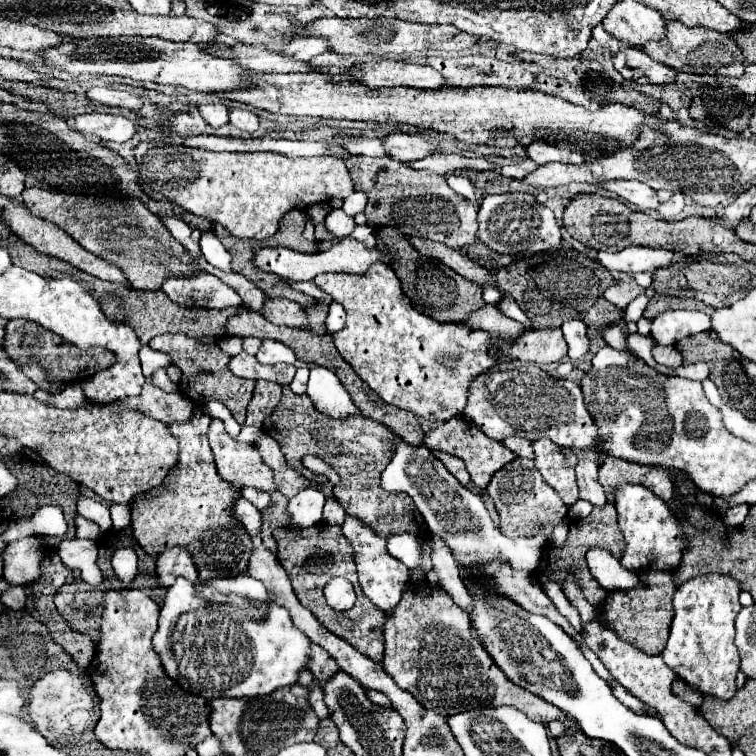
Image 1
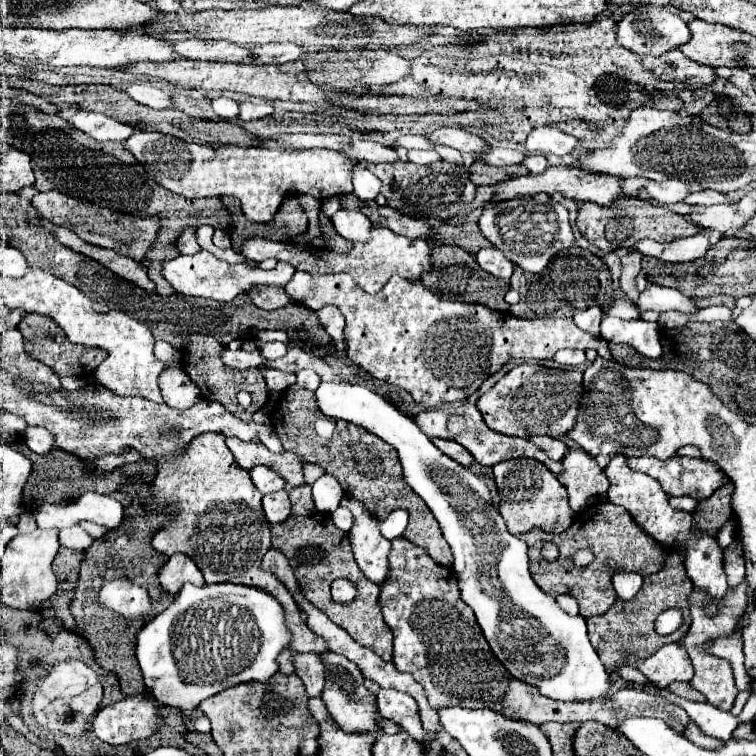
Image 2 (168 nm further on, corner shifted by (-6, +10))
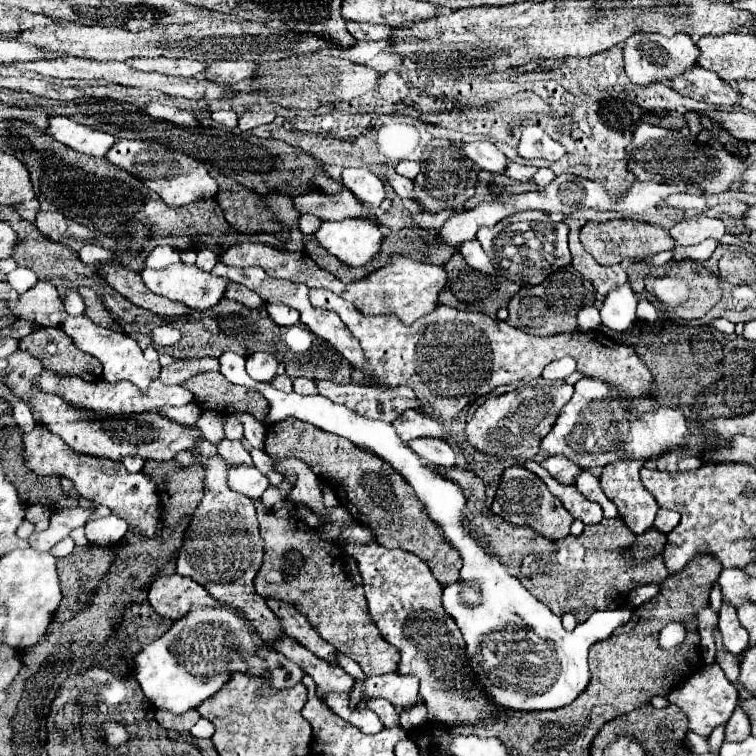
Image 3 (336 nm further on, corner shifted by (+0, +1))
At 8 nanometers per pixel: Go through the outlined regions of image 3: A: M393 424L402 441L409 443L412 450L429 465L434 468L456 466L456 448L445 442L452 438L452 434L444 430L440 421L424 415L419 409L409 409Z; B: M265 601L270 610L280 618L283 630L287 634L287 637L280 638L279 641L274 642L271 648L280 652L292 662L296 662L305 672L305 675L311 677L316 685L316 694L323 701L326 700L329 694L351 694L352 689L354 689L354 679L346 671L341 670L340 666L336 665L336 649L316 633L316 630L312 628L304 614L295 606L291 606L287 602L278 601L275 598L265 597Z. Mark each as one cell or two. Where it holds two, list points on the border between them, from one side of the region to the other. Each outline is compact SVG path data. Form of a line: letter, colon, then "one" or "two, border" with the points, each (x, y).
A: two, border (444, 441), (439, 438), (417, 437), (408, 442)
B: two, border (287, 637), (295, 639), (319, 657), (334, 663)

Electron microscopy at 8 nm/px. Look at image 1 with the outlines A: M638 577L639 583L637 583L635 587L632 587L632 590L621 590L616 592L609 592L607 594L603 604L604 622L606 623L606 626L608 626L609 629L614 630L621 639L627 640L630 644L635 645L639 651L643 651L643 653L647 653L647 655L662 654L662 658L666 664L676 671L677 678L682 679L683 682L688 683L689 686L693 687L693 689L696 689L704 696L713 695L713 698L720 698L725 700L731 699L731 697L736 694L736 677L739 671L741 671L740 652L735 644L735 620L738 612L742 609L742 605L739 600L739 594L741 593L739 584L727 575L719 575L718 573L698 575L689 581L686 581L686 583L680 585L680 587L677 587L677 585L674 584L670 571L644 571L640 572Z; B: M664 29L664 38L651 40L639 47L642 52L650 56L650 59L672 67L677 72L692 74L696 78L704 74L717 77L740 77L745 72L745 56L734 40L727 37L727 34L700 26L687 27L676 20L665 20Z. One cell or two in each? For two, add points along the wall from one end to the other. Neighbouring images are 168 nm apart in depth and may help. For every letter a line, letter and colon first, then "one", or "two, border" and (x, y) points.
A: two, border (677, 587), (672, 595), (673, 614), (669, 634), (661, 653)
B: one

